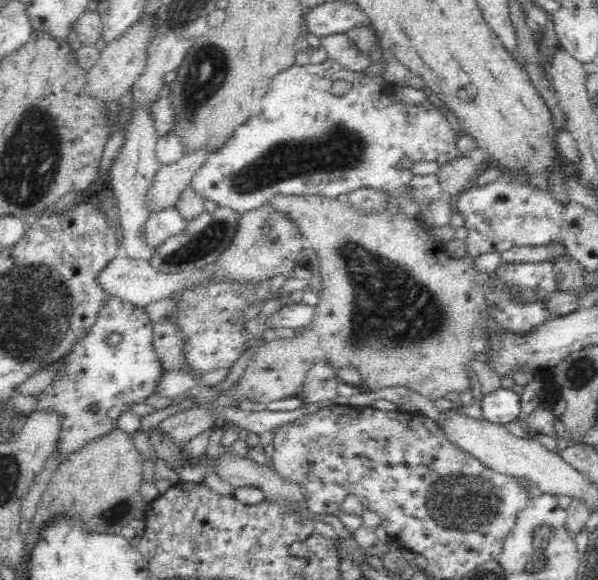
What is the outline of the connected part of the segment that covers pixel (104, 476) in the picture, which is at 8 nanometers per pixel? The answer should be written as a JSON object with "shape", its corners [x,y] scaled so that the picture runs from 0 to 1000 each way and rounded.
{"shape":[[[197,736],[119,778],[97,803],[60,872],[50,917],[43,922],[42,969],[74,903],[99,884],[135,895],[149,916],[182,921],[199,919],[206,907],[236,888],[247,871],[232,850],[239,791],[226,772],[221,748]]]}

